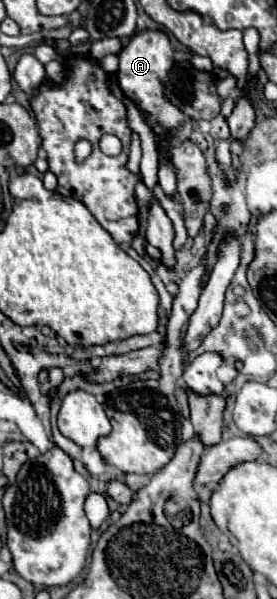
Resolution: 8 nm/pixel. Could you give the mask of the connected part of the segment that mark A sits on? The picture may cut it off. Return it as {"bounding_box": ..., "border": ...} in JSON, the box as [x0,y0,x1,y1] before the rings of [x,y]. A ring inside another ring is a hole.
{"bounding_box":[116,30,184,134],"border":[[[142,30],[132,36],[130,44],[120,50],[120,68],[116,72],[118,82],[126,98],[134,100],[140,108],[140,112],[146,112],[148,116],[144,122],[152,128],[154,134],[164,134],[166,130],[176,130],[184,124],[184,112],[174,106],[166,98],[166,84],[168,82],[168,72],[174,66],[174,50],[170,46],[170,40],[164,32],[154,32],[154,30]]]}

